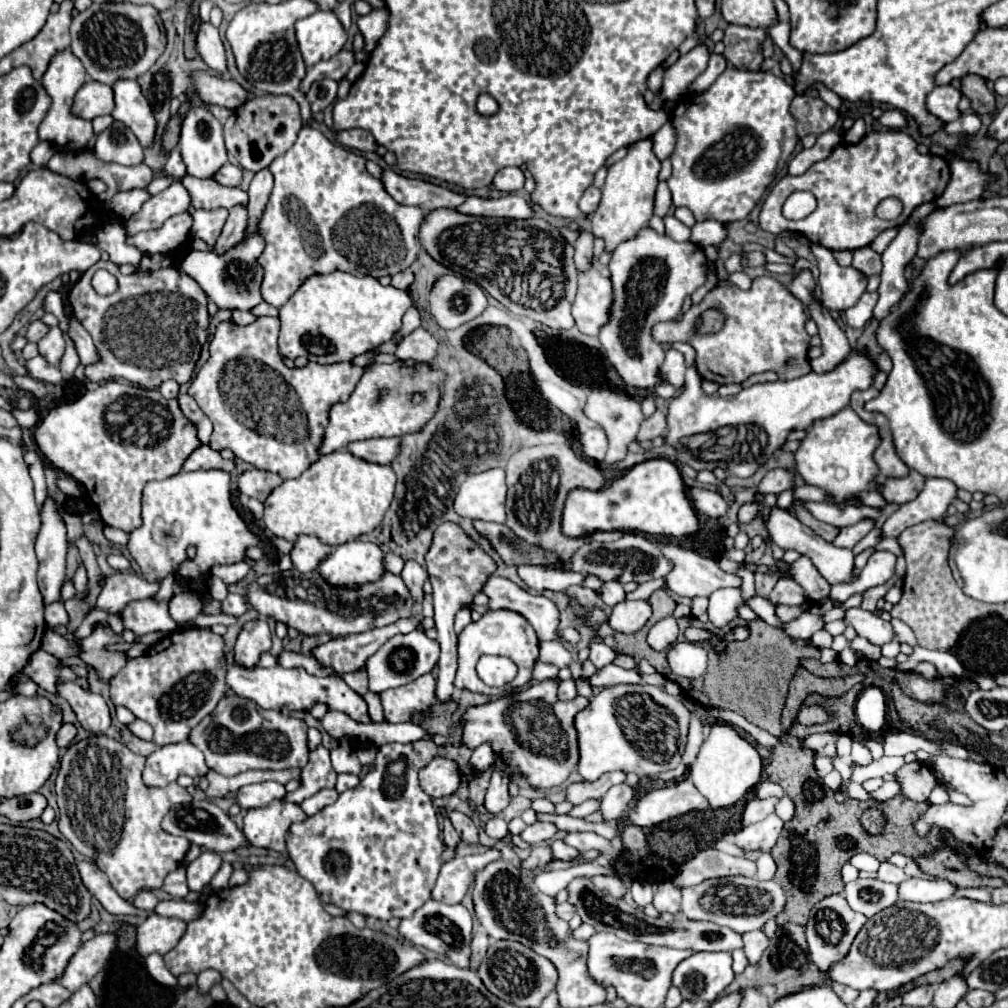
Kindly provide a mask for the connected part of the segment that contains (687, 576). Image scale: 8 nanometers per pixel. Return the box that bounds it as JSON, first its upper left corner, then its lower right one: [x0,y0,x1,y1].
[660,543,742,597]

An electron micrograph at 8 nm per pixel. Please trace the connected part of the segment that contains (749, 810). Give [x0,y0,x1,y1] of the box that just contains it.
[742,797,780,825]

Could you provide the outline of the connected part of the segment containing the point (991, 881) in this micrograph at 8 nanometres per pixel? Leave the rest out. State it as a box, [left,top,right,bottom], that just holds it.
[916,847,1004,887]

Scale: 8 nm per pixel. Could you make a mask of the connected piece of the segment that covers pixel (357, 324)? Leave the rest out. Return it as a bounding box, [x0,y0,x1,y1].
[278,273,412,363]

